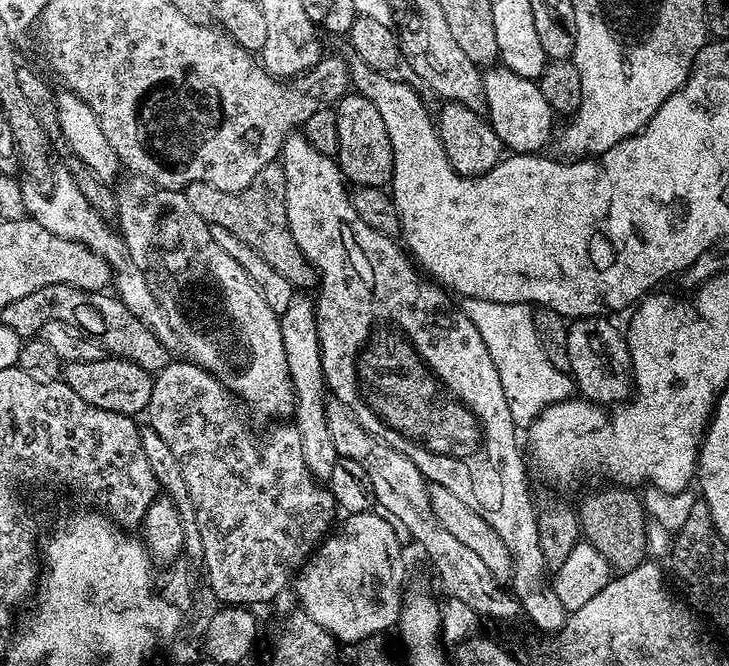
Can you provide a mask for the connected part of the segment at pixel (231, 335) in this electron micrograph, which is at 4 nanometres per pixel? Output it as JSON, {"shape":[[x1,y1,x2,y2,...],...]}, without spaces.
{"shape":[[133,175,128,179,132,180,122,181,123,179,121,179,114,188,116,193,116,214,118,225,120,224,118,232,123,237,126,247,128,247,131,263,137,269,144,270,144,278,148,288,153,292,158,306,164,312,165,319,168,320,169,326,172,327,175,339,184,347,183,355,191,360,193,364,197,364,199,368,206,369,214,379,220,381,232,393,233,397,239,398,242,404,242,399,244,399,245,405,243,404,243,407,245,409,248,407,254,415,261,416,262,419,268,420,267,422,287,421,296,410,296,391,286,366,286,350,282,346,282,330,280,329,279,315,270,310,263,292,260,291,258,285,250,278,250,274,246,274,246,270,242,270,242,266,238,266,238,262,234,262,234,258,230,258,230,254,226,254,226,250,222,250,222,246,218,246,218,242,214,242,210,225,202,218,198,218,198,214,194,214,194,206,190,206,190,202,186,202,183,191,175,188,159,188,154,182,150,182,138,175]]}

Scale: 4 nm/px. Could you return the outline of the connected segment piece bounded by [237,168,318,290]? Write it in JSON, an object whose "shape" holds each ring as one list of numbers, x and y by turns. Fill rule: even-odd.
{"shape":[[263,168,258,170,258,174,254,178,254,182,250,182,250,186,238,190,237,193,239,196,248,196,248,200,244,200,242,242,246,242,246,246,250,246,250,250,260,254,275,272,282,274,282,278,286,278,286,282,290,282,293,289,315,289,318,284,316,266,304,257,302,250,298,250,298,242,294,242,294,234,290,234,290,226,286,218,286,174,272,176,272,172],[252,188,256,188,256,196,248,196,248,192,252,192],[260,204,268,204,268,208,260,208]]}

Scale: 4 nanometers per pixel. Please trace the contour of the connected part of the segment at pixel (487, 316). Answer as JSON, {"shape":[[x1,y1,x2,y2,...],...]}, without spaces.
{"shape":[[467,298,463,301,462,310,466,318,478,326,478,334,482,334,482,342,486,342,486,350,494,360,494,370,498,370,498,382,502,382,502,394,510,408,510,418,516,425,531,426,542,410,573,395,571,375,558,370,542,348,535,330,534,312,529,305]]}

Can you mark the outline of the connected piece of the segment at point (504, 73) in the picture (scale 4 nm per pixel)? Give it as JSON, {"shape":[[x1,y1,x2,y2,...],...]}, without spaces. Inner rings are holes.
{"shape":[[492,66,484,72,484,107,486,119,501,145,514,154,540,154,552,140,556,114,543,97,539,83,518,78,506,67]]}

